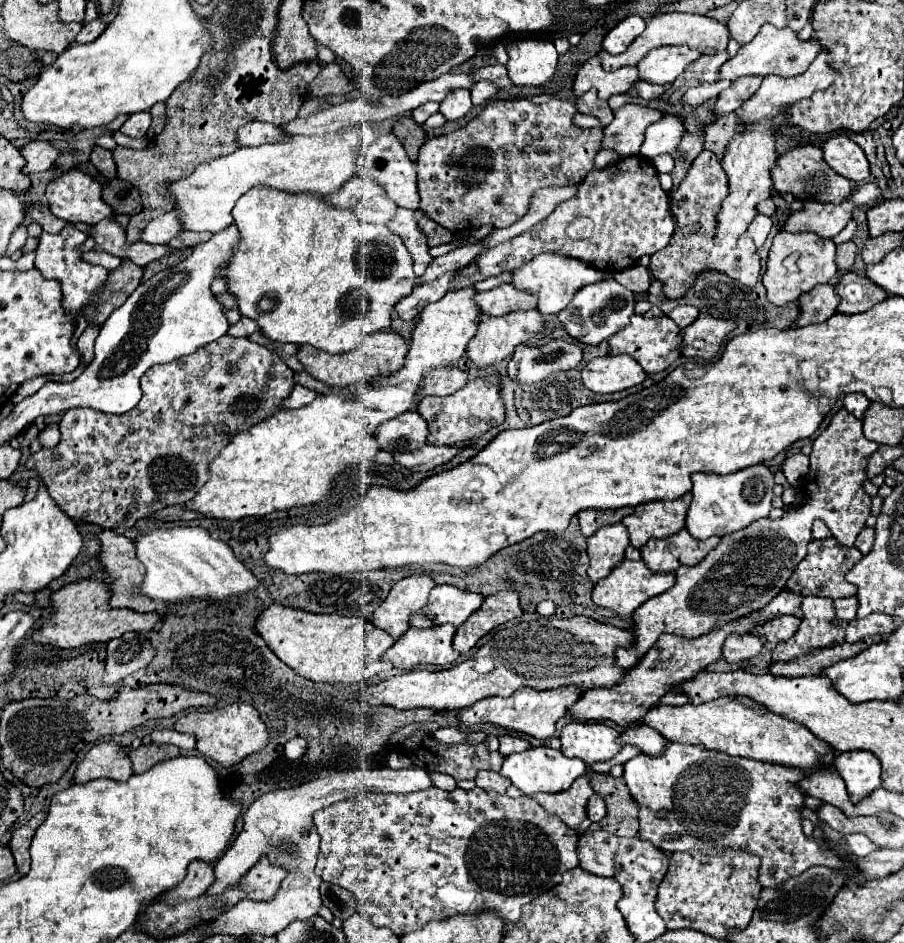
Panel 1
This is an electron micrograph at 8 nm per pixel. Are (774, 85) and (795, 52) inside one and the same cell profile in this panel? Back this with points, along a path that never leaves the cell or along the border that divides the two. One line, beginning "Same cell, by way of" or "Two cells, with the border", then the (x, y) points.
Two cells, with the border (763, 77), (776, 75), (784, 78), (795, 78), (802, 75), (808, 70), (816, 56), (821, 53), (821, 49)

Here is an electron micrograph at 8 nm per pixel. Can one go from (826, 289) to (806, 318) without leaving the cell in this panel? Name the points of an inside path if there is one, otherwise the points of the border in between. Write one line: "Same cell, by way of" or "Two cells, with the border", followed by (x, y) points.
Same cell, by way of (814, 303)

